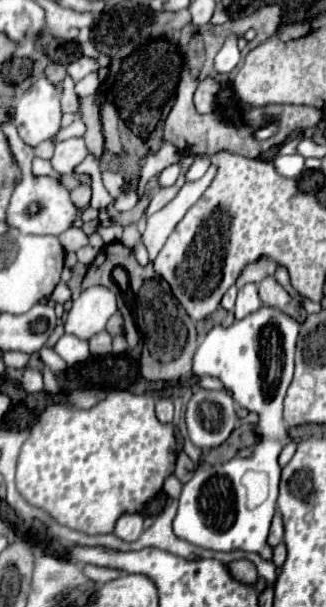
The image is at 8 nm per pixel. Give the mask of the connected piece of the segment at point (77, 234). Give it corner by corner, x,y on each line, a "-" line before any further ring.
72,226
60,235
59,241
65,252
77,252
89,244
88,236
79,227

